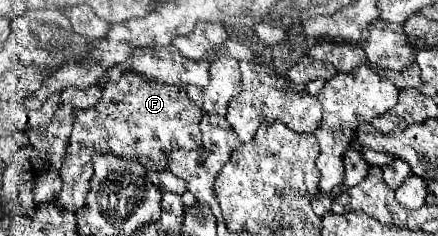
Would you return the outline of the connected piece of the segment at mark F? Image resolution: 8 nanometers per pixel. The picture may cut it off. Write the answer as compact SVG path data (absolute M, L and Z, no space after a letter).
M133 70L123 72L115 82L109 80L103 86L99 106L87 110L87 116L84 110L78 110L74 114L69 150L59 172L63 178L63 188L57 196L57 204L73 212L77 212L85 204L93 176L92 156L95 152L113 154L123 160L135 160L143 164L147 172L163 172L169 170L169 152L177 148L201 150L203 140L199 124L203 112L189 100L187 88L189 86L183 89L157 80L145 80Z

